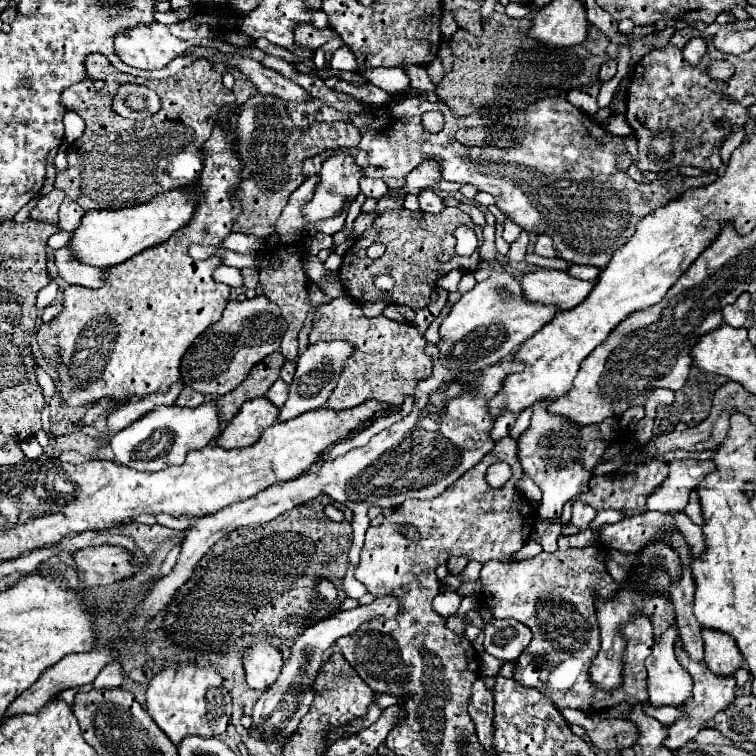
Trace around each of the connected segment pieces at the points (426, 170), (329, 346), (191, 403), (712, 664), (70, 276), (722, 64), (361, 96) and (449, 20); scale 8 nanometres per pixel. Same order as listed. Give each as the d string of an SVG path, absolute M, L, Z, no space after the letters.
M425 159L419 167L415 167L405 181L405 187L401 187L401 191L395 191L397 195L405 197L407 193L417 195L417 191L423 191L427 187L439 187L439 189L447 189L447 191L457 191L461 185L459 183L443 183L441 177L441 167L435 159Z
M319 341L309 345L307 351L303 351L301 357L297 359L297 371L289 385L289 399L279 413L279 421L289 421L293 417L299 417L305 411L323 407L331 391L337 387L337 379L343 373L345 361L353 355L353 351L355 351L353 343L347 343L347 341L327 341L327 343Z
M185 387L185 389L181 391L181 395L179 395L179 399L175 401L175 405L179 405L179 407L191 407L191 409L195 409L195 407L199 407L203 401L205 401L205 397L203 397L201 393L197 393L195 389L189 389L189 387Z
M701 627L703 647L705 647L705 665L717 675L731 675L743 665L743 655L737 651L735 639L723 631L713 631Z
M69 247L55 251L55 265L61 279L65 279L71 285L83 285L91 289L99 289L101 285L105 285L105 269L81 263L73 255L73 251L69 251Z
M711 61L707 67L707 75L711 77L711 81L715 83L725 83L731 79L733 75L733 65L729 61Z
M339 81L335 85L335 91L347 93L347 95L351 95L351 97L355 97L355 99L359 99L359 101L371 105L371 107L381 107L381 105L385 105L391 99L387 92L379 89L379 87L375 87L375 85L371 85L371 83L351 85L347 81Z
M443 13L443 19L441 19L441 33L443 33L445 37L451 37L457 29L459 29L459 25L457 25L453 13Z

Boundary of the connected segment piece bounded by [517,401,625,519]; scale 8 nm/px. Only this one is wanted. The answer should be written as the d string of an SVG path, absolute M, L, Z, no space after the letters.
M537 401L531 409L533 409L531 423L527 431L523 431L521 437L517 439L517 447L519 447L517 455L523 471L543 491L539 517L557 519L567 501L589 489L593 469L605 461L601 455L607 451L607 447L611 447L617 439L625 435L619 429L619 415L609 417L597 425L579 427L575 423L569 423L569 419L563 419L559 415L549 415L547 405L543 401Z

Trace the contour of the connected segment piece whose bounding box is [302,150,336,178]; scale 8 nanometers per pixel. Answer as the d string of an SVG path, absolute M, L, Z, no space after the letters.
M327 150L321 154L318 154L314 157L311 157L309 159L306 159L303 162L303 174L307 178L309 175L317 175L320 172L322 163L330 156L334 155L336 151L333 150Z

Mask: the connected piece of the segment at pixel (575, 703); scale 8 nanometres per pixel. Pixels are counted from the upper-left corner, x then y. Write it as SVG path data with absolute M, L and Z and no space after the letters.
M568 548L566 550L556 550L554 553L541 552L533 559L515 561L515 563L501 563L501 565L511 565L511 569L499 569L495 561L489 561L481 569L481 581L483 581L483 593L481 593L481 603L489 605L493 611L493 617L515 617L517 621L525 623L533 631L533 641L529 647L521 653L521 659L515 661L515 675L513 679L521 683L523 687L533 687L547 695L557 709L581 709L585 713L593 711L607 711L619 703L645 703L647 701L647 671L645 671L645 659L653 649L653 637L649 631L649 619L643 615L635 615L629 623L621 625L621 635L627 641L625 653L623 653L623 683L615 691L603 691L593 681L589 679L589 667L595 655L599 653L599 625L597 625L597 609L595 603L613 599L621 587L613 581L613 577L605 569L605 557L607 551L602 548Z

